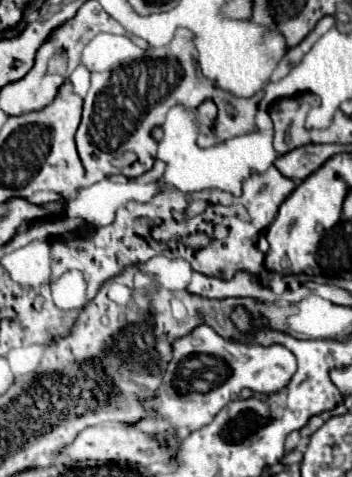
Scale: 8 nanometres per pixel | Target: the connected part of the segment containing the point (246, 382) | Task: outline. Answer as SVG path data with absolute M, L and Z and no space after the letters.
M200 325L190 335L176 339L172 347L174 347L174 357L172 357L168 371L164 375L164 383L158 389L158 395L150 403L146 403L146 409L148 411L152 409L154 415L136 423L138 429L160 433L160 439L164 443L170 441L172 445L176 445L178 439L188 437L192 431L208 425L216 417L216 413L222 407L226 407L226 403L240 399L242 389L252 389L254 393L270 395L272 391L280 391L280 387L286 387L288 379L292 379L292 375L296 373L296 359L286 347L282 347L282 345L272 345L272 347L246 345L240 341L222 339L220 335L216 335L216 331L212 331L206 325Z

